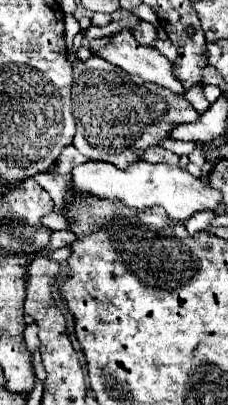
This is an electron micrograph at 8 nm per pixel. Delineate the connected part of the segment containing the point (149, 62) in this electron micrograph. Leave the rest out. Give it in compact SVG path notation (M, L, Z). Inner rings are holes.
M129 30L111 34L107 46L99 50L97 56L123 68L129 74L139 74L149 82L169 88L171 92L183 94L181 82L173 76L171 62L163 54L159 54L155 48L137 44L135 36Z

